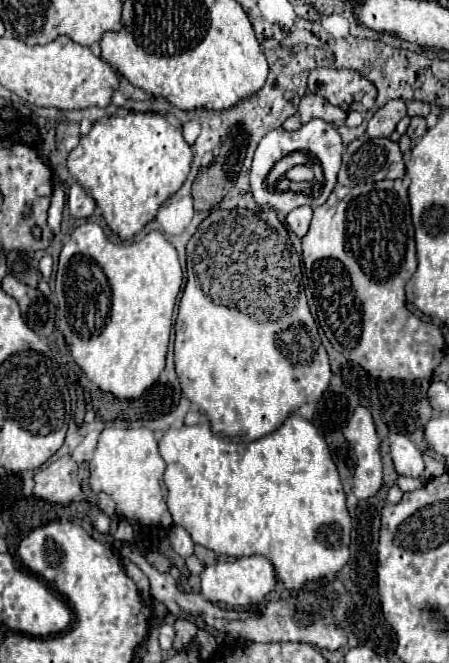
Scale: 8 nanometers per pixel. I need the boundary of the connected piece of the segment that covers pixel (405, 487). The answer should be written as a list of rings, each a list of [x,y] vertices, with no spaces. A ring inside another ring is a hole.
[[[399,477],[397,479],[397,485],[399,485],[399,489],[403,491],[403,493],[409,493],[409,491],[415,491],[415,489],[421,489],[423,485],[425,485],[425,477],[417,477],[417,479],[413,479],[413,477]]]

